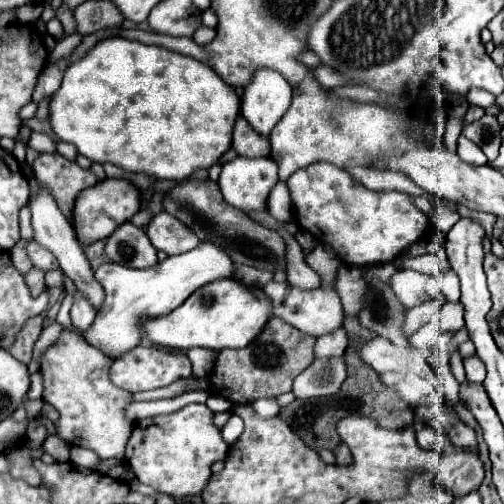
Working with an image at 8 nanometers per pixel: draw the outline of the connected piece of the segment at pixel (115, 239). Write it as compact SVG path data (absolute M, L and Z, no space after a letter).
M130 222L122 224L108 238L106 254L112 262L130 268L152 268L158 264L156 248L150 244L146 232L132 226Z

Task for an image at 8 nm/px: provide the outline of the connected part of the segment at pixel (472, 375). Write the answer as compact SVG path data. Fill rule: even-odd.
M472 356L472 358L466 358L464 360L464 368L466 368L466 376L468 380L472 382L484 382L486 378L486 368L484 368L484 362L480 362L478 356Z

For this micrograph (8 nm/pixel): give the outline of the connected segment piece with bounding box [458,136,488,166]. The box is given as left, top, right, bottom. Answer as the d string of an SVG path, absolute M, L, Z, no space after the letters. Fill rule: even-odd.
M464 136L458 138L458 154L460 154L460 158L464 158L464 162L472 162L474 166L488 162L488 158L484 158L484 152Z

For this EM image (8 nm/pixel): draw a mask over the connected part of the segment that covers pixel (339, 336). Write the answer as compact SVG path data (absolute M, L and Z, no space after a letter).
M344 328L334 330L332 334L324 334L316 340L314 352L316 358L330 358L330 356L342 356L348 346L348 334L344 334Z

